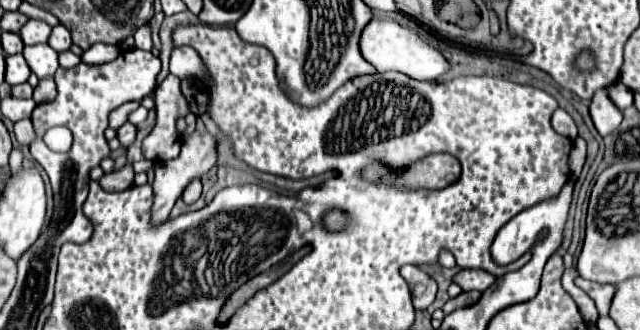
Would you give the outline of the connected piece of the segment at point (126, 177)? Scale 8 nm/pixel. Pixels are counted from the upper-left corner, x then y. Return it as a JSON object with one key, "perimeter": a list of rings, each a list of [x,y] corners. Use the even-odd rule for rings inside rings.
{"perimeter":[[[125,165],[123,169],[119,171],[113,171],[113,173],[107,173],[99,179],[99,185],[105,189],[105,191],[125,191],[134,184],[134,174],[131,165]]]}

